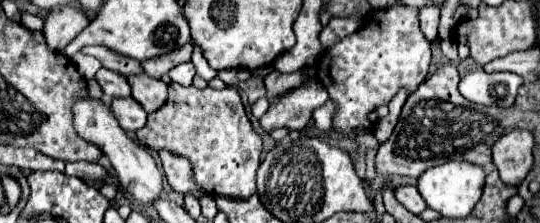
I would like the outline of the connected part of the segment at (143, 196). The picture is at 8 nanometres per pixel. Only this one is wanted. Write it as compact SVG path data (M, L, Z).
M87 96L73 106L73 122L75 122L75 130L79 132L79 136L97 144L103 150L103 154L107 154L107 158L111 160L111 164L117 172L117 180L119 180L121 188L125 192L129 192L131 198L135 198L139 204L147 204L147 206L155 204L155 200L161 198L163 174L159 172L151 152L127 136L127 132L119 126L115 114L107 106L103 106L101 102L95 102L91 96Z

